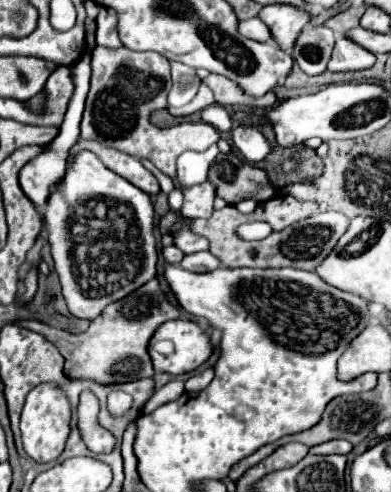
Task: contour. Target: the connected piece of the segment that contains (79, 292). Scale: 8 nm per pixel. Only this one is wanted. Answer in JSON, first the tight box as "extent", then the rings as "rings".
{"extent":[43,151,159,319],"rings":[[[81,151],[75,157],[73,165],[67,169],[65,179],[57,185],[55,193],[51,193],[43,223],[49,231],[51,253],[55,261],[55,271],[61,279],[63,297],[67,301],[69,313],[73,313],[73,317],[77,319],[97,319],[109,303],[127,297],[157,273],[159,249],[153,233],[155,209],[149,195],[119,177],[117,173],[109,171],[95,153]]]}

